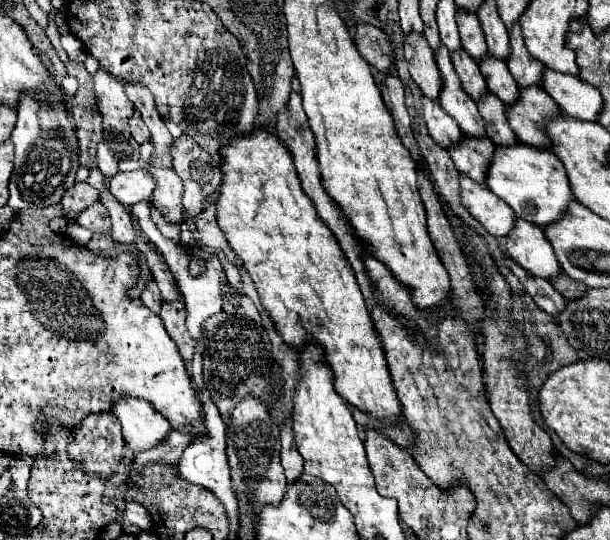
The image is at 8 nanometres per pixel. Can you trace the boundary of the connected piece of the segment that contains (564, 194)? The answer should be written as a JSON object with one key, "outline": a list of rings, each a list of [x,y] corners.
{"outline":[[[517,142],[515,146],[495,146],[485,184],[493,194],[507,202],[519,218],[537,226],[547,226],[559,220],[573,200],[567,174],[559,158],[555,158],[551,150],[527,146],[521,142]]]}

